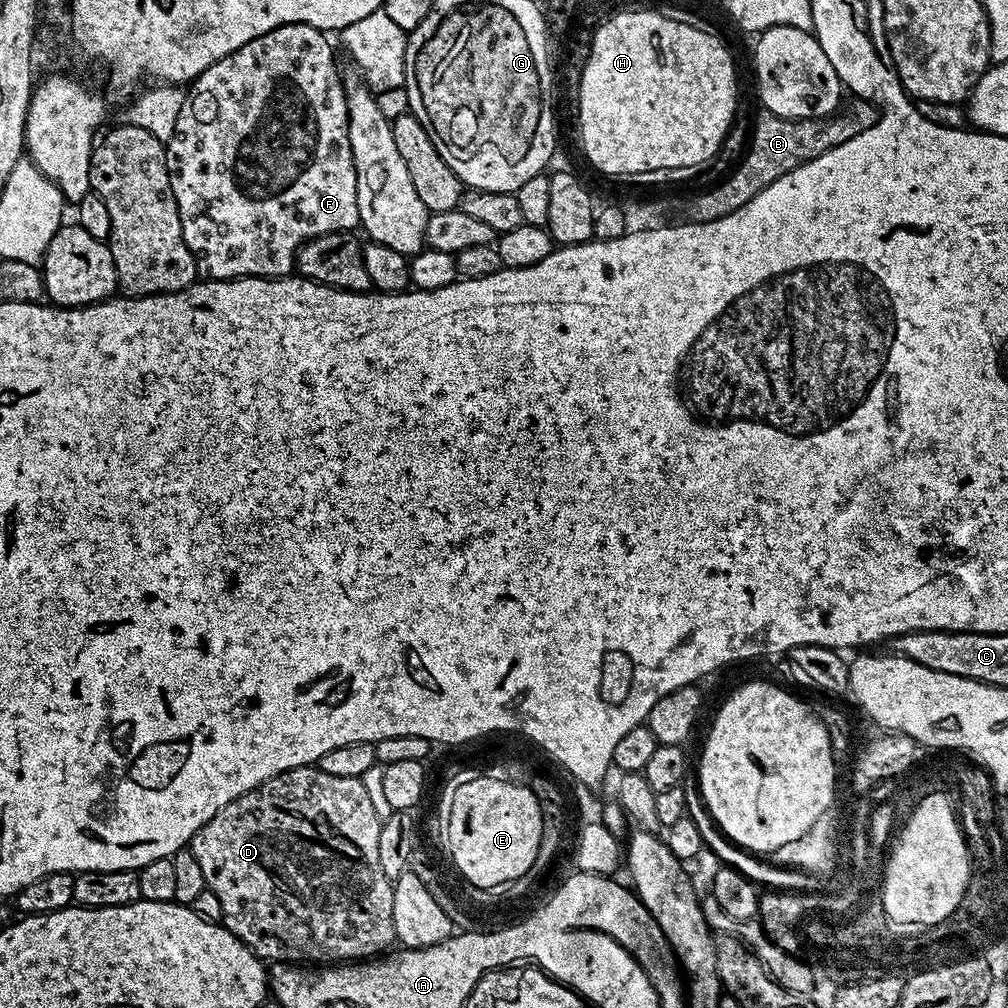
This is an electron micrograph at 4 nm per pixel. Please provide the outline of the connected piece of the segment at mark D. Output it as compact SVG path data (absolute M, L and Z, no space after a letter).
M319 766L291 768L262 782L254 790L234 798L234 802L222 806L222 810L218 810L218 814L214 814L210 822L206 822L192 835L190 851L194 858L198 858L198 866L206 878L207 891L213 892L218 902L222 902L224 927L230 929L261 960L297 966L331 966L337 962L360 962L365 958L379 957L385 950L391 949L391 944L396 940L393 881L388 880L386 874L382 874L382 866L378 866L378 834L381 823L382 818L366 795L363 779L338 778L334 774L326 774Z

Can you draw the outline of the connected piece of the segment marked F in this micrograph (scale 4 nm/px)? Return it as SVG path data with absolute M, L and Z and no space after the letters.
M283 24L246 42L246 46L234 50L226 58L208 65L208 69L191 81L187 89L184 105L176 119L174 134L166 141L164 153L170 186L178 202L184 241L196 260L197 273L205 280L240 280L243 276L291 276L296 267L296 253L303 244L331 232L353 231L360 223L356 163L348 137L348 107L342 71L336 65L331 42L324 36L327 35L321 29L309 24Z

